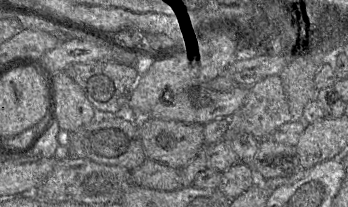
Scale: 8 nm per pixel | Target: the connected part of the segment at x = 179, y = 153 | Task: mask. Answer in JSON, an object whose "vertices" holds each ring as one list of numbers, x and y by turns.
{"vertices":[[150,116,141,117,138,124,146,158,174,169,186,166,205,146,202,124]]}

